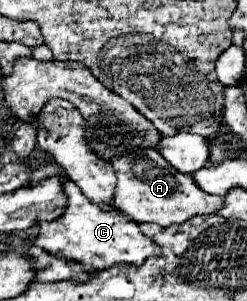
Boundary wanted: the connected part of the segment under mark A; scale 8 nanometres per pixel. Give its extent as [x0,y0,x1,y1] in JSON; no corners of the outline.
[116,150,224,228]

